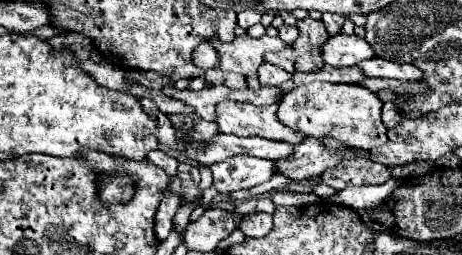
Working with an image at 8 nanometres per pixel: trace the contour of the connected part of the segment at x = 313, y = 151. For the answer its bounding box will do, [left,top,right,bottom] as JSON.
[276,138,344,180]

